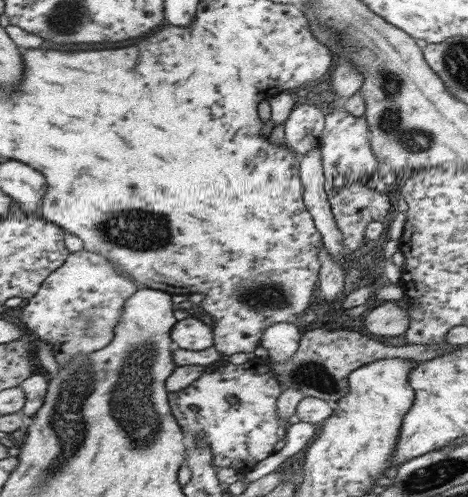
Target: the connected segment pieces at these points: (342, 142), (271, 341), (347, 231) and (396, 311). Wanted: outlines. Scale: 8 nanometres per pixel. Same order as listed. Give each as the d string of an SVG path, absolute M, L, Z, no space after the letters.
M346 111L325 114L319 142L322 175L332 179L343 176L346 183L369 178L376 172L377 161L371 153L368 138L368 126L363 115L353 116Z
M278 322L266 328L262 345L270 352L271 360L284 363L297 352L301 335L299 326L290 322Z
M349 184L349 192L353 198L343 198L344 188L346 185L333 186L326 192L326 199L337 220L343 239L343 254L347 256L363 243L367 224L383 219L391 206L385 192L373 192L372 189Z
M395 301L382 302L366 313L363 324L371 335L399 336L406 331L407 311L399 308Z

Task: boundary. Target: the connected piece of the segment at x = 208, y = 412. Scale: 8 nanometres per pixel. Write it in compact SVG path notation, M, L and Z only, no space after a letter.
M254 359L250 366L222 366L203 374L194 384L179 392L171 392L171 408L189 436L205 437L217 467L233 468L243 475L250 473L258 462L276 454L275 444L284 440L289 423L278 414L278 400L284 388L278 382L277 373L271 368L271 360Z

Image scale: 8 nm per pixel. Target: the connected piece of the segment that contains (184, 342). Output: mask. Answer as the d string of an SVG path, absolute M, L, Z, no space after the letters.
M187 318L174 326L172 338L179 349L210 349L214 346L214 325L205 324L197 318Z

